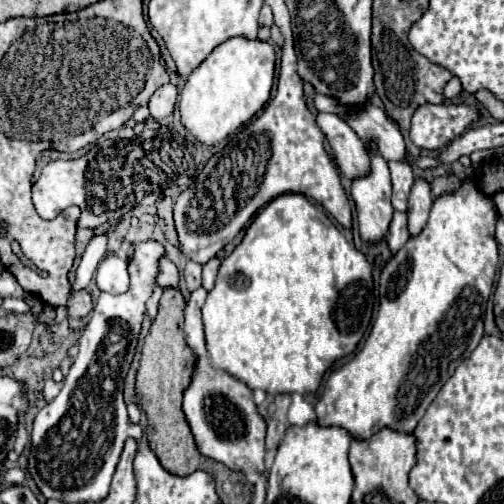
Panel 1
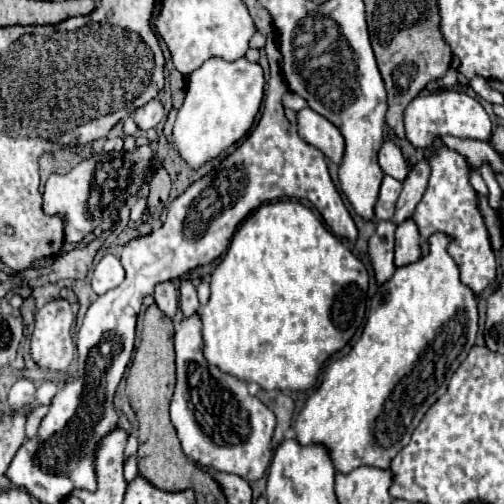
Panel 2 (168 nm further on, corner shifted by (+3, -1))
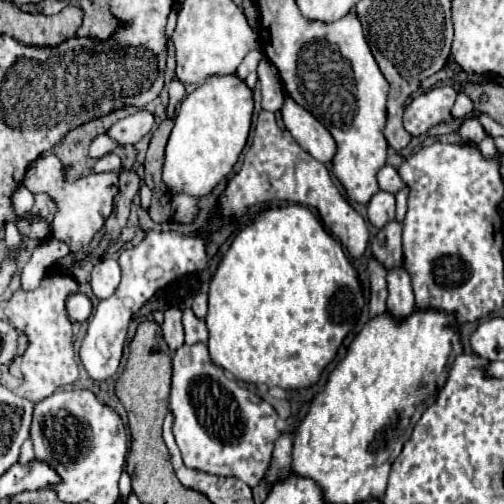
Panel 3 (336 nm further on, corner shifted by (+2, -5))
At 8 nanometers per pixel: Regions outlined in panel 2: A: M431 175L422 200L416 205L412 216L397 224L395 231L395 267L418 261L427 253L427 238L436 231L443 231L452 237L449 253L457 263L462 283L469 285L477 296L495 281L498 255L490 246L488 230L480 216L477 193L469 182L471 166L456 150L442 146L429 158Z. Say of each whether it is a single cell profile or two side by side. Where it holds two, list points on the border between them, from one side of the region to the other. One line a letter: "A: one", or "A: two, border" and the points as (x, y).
A: two, border (412, 216), (419, 231), (422, 254)

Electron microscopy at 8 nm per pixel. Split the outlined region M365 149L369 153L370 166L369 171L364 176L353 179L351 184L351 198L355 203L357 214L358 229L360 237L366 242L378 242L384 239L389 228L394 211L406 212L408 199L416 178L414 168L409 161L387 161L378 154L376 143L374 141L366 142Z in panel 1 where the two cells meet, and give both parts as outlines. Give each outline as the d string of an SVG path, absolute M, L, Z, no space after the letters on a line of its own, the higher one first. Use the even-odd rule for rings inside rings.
M374 141L366 142L365 149L367 149L370 157L369 171L364 176L353 179L350 190L351 198L355 203L355 210L357 210L357 218L359 219L360 237L366 242L375 243L384 239L394 214L394 208L391 204L392 185L388 163L378 154L376 143Z
M409 161L388 163L392 185L391 204L394 211L406 212L408 199L416 178L414 168Z

